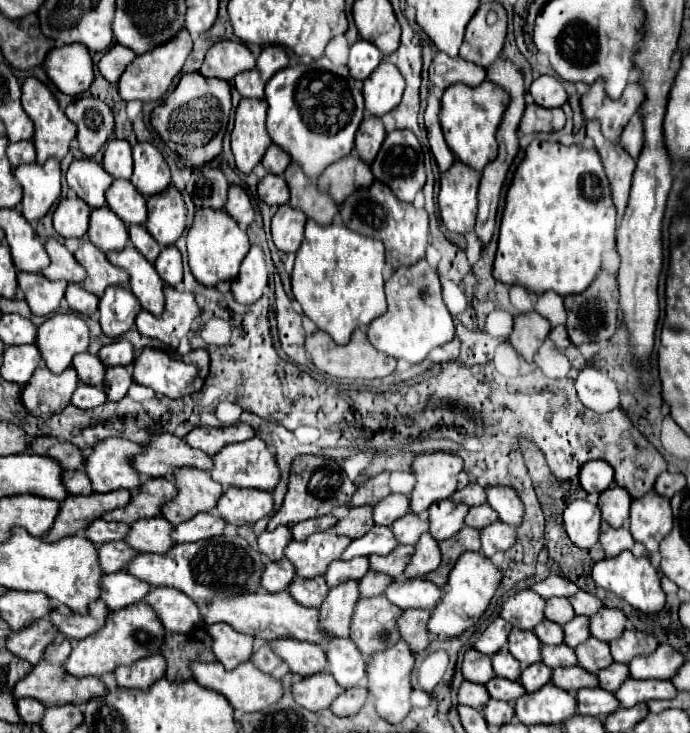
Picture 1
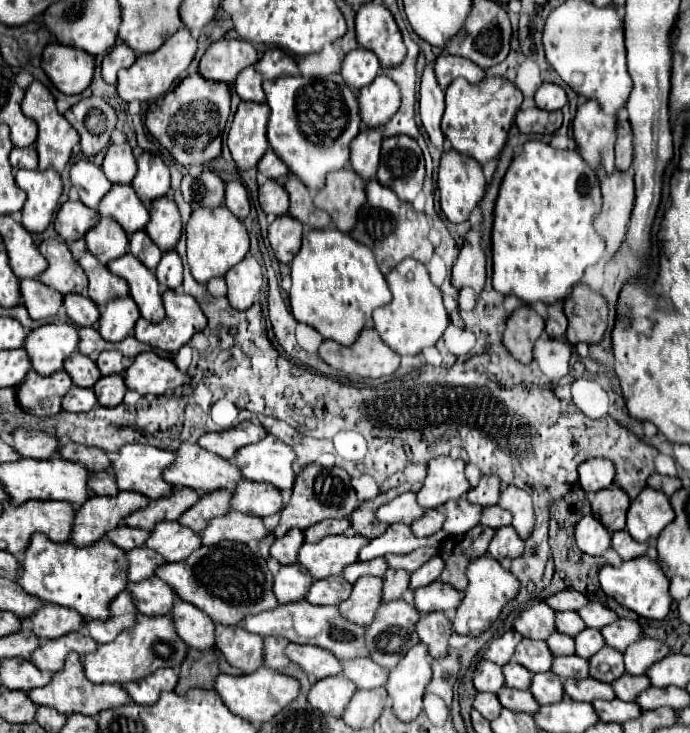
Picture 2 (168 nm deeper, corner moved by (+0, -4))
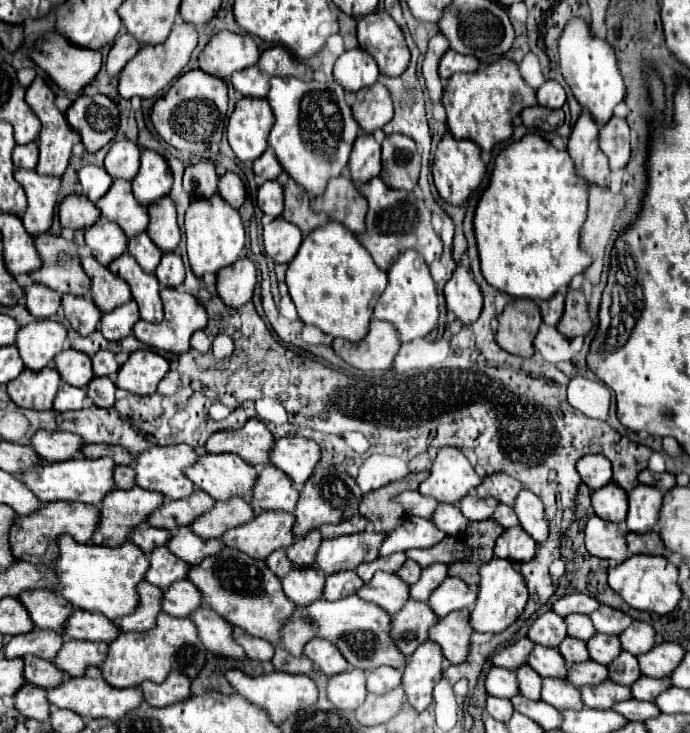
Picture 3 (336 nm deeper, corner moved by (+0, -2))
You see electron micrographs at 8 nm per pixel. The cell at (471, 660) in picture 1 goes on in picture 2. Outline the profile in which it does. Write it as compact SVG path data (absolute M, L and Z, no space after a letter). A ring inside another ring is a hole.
M482 660L476 666L474 686L476 686L478 692L494 692L494 694L498 694L498 690L502 690L504 684L506 682L504 682L504 676L502 676L502 668L496 666L494 662Z

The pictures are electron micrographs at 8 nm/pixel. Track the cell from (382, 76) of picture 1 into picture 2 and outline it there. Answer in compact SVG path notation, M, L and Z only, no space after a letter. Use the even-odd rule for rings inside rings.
M380 74L374 78L374 82L370 86L360 90L358 104L360 104L362 122L366 126L380 128L400 108L400 92L388 76Z

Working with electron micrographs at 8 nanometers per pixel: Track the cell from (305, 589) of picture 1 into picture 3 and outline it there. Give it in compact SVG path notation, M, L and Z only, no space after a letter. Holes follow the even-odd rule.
M336 572L336 574L330 574L326 578L326 584L324 584L324 598L334 602L338 598L352 596L352 594L356 594L356 590L362 584L364 582L358 578L356 572Z

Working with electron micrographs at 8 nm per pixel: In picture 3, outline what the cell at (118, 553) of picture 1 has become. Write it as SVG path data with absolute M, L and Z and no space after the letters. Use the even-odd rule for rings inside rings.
M160 546L150 554L150 570L144 574L144 580L158 588L166 588L172 582L186 578L188 568L190 566L176 558L166 546Z

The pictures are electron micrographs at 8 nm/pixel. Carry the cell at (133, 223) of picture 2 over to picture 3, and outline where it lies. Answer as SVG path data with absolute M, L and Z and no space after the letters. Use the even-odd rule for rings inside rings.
M114 180L110 190L96 202L98 210L110 222L116 222L128 238L138 236L148 226L146 206L138 204L132 194L132 184L128 180Z

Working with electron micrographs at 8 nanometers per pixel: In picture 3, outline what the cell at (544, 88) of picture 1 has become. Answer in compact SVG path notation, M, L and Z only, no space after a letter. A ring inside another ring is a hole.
M544 82L538 90L536 90L536 98L538 104L544 108L562 108L566 102L566 92L558 82Z

